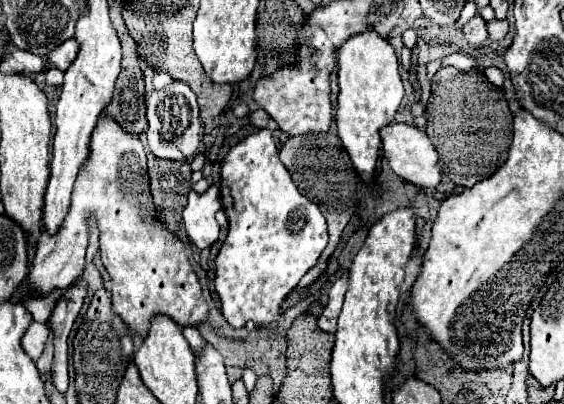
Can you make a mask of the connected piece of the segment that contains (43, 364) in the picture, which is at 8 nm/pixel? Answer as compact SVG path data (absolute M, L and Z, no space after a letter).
M50 337L48 343L46 343L46 349L44 349L44 353L42 353L42 357L40 357L38 363L36 363L38 371L42 373L42 377L50 377L50 369L52 369L52 351L54 351L54 347L52 347L52 337Z

